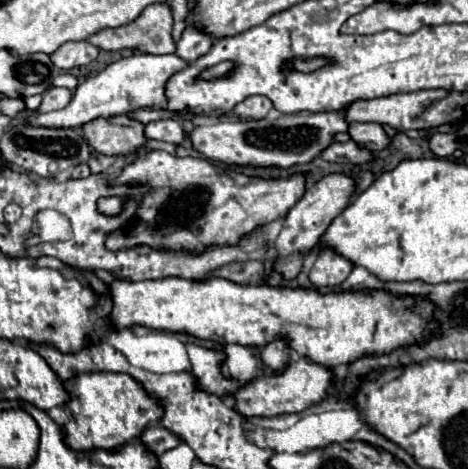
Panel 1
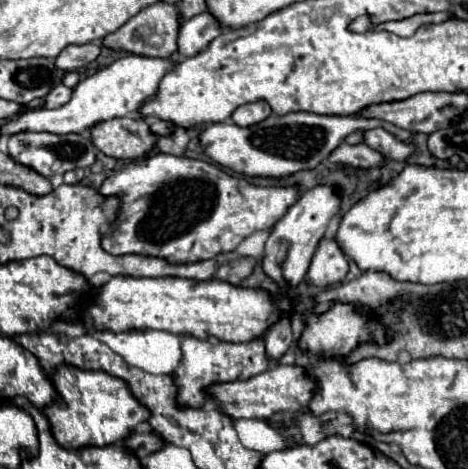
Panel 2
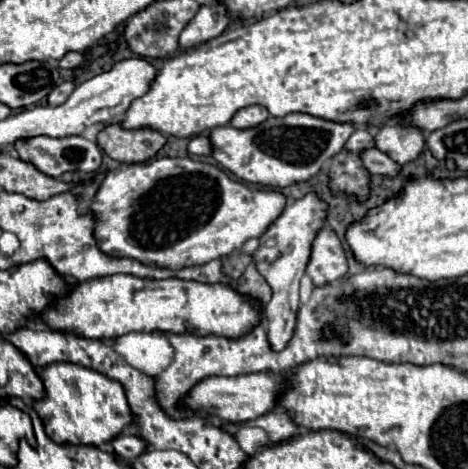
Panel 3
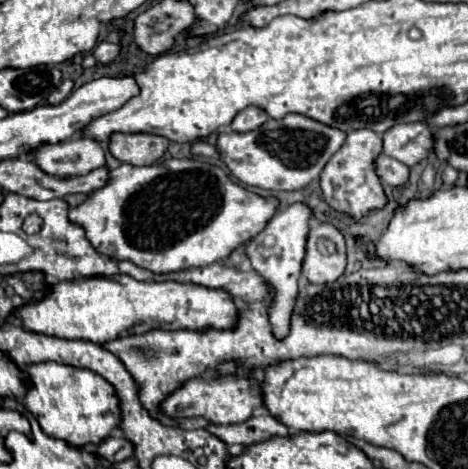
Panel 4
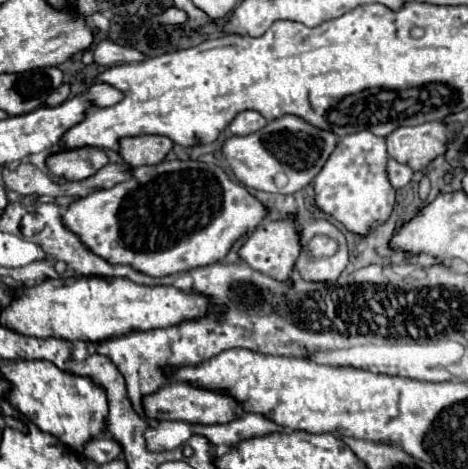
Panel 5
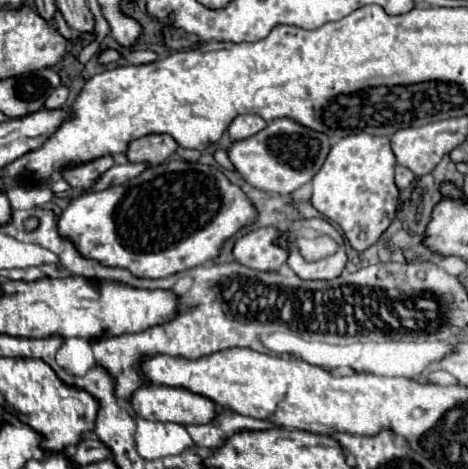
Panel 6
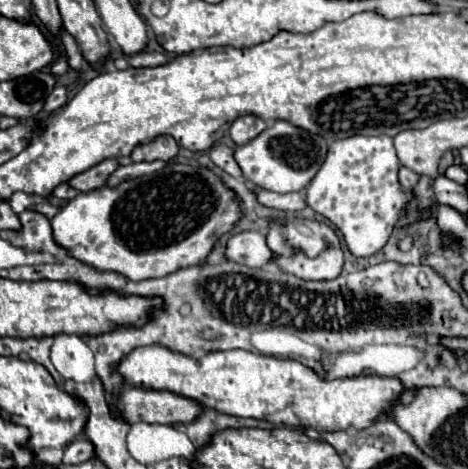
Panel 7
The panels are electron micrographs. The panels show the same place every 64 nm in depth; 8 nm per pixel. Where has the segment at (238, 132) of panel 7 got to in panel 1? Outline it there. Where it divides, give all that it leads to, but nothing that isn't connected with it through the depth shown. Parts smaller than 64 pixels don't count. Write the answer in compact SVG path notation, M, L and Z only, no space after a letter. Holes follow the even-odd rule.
M250 96L234 108L234 116L240 120L262 120L272 110L272 102L266 96Z

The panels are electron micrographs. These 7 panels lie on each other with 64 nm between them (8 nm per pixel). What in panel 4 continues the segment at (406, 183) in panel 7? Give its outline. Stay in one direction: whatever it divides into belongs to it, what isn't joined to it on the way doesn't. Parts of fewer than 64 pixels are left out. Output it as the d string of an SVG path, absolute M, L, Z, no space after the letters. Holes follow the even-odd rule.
M382 154L376 160L376 170L378 170L378 176L390 186L404 186L410 176L410 168L406 164L400 164L398 160L394 160L386 154Z

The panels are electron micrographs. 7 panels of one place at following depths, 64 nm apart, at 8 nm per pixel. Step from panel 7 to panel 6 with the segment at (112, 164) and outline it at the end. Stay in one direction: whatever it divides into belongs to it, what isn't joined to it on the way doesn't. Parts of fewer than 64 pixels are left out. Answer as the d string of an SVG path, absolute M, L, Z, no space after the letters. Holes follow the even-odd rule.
M102 156L98 160L88 162L88 164L66 168L66 170L62 170L62 176L74 190L88 190L112 166L114 166L112 156Z

